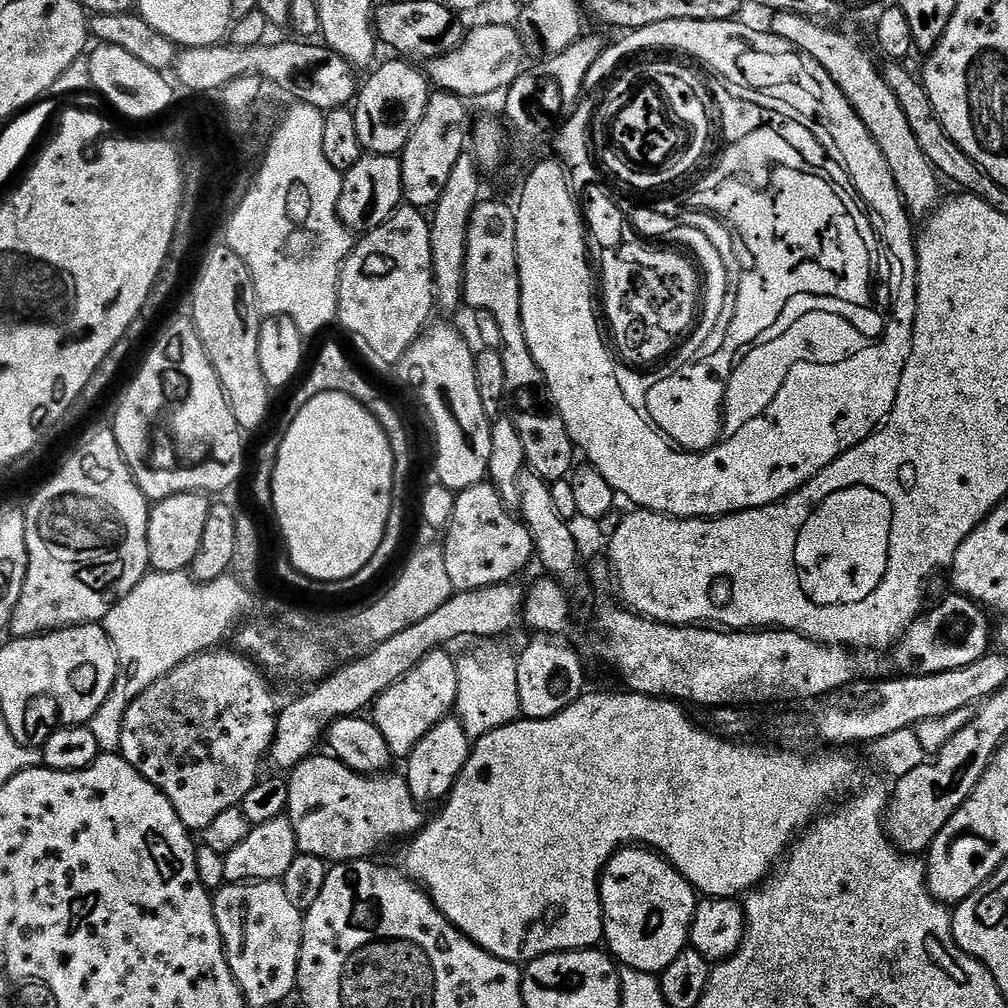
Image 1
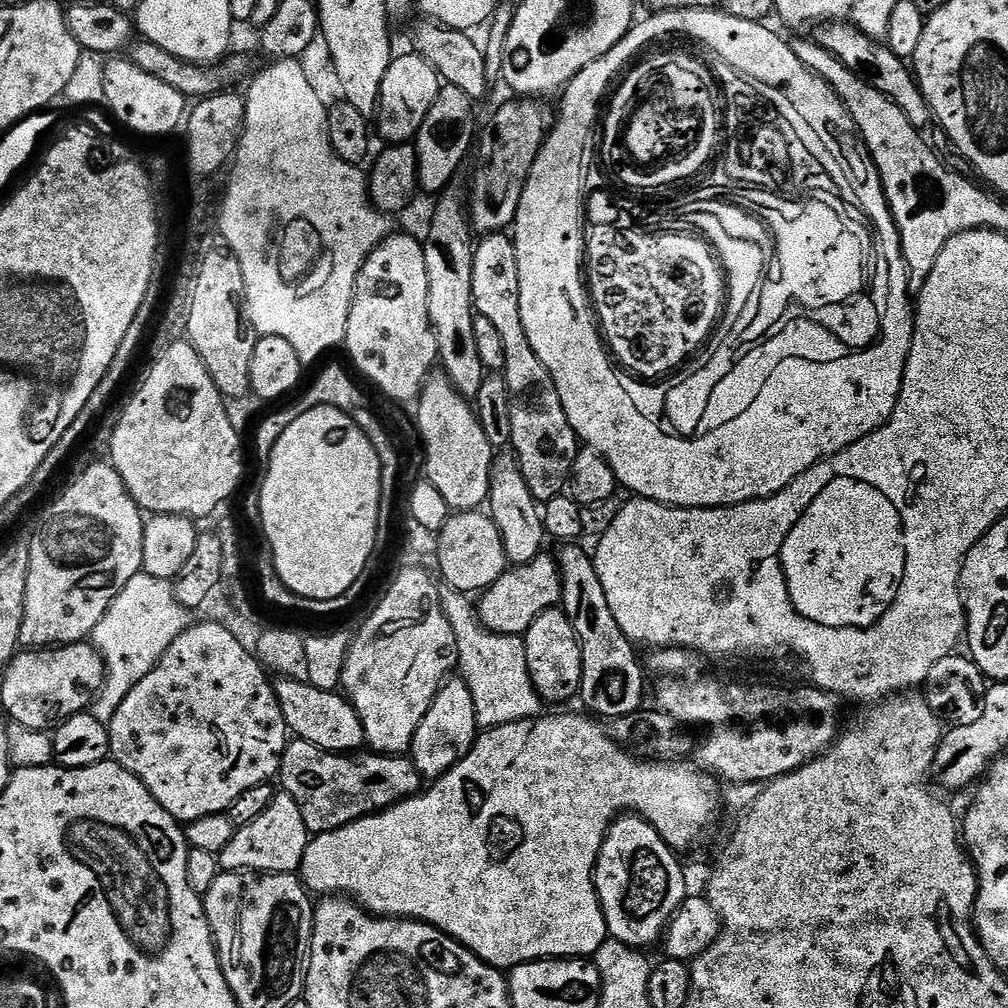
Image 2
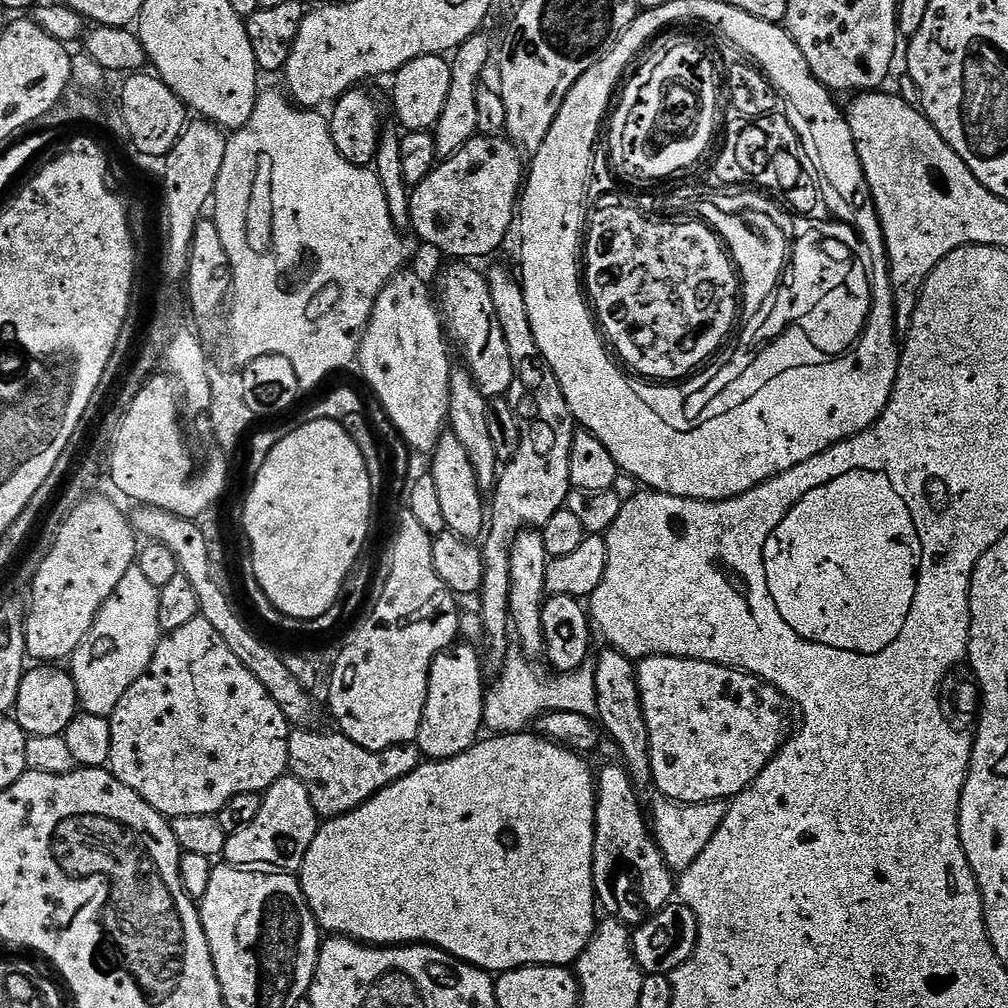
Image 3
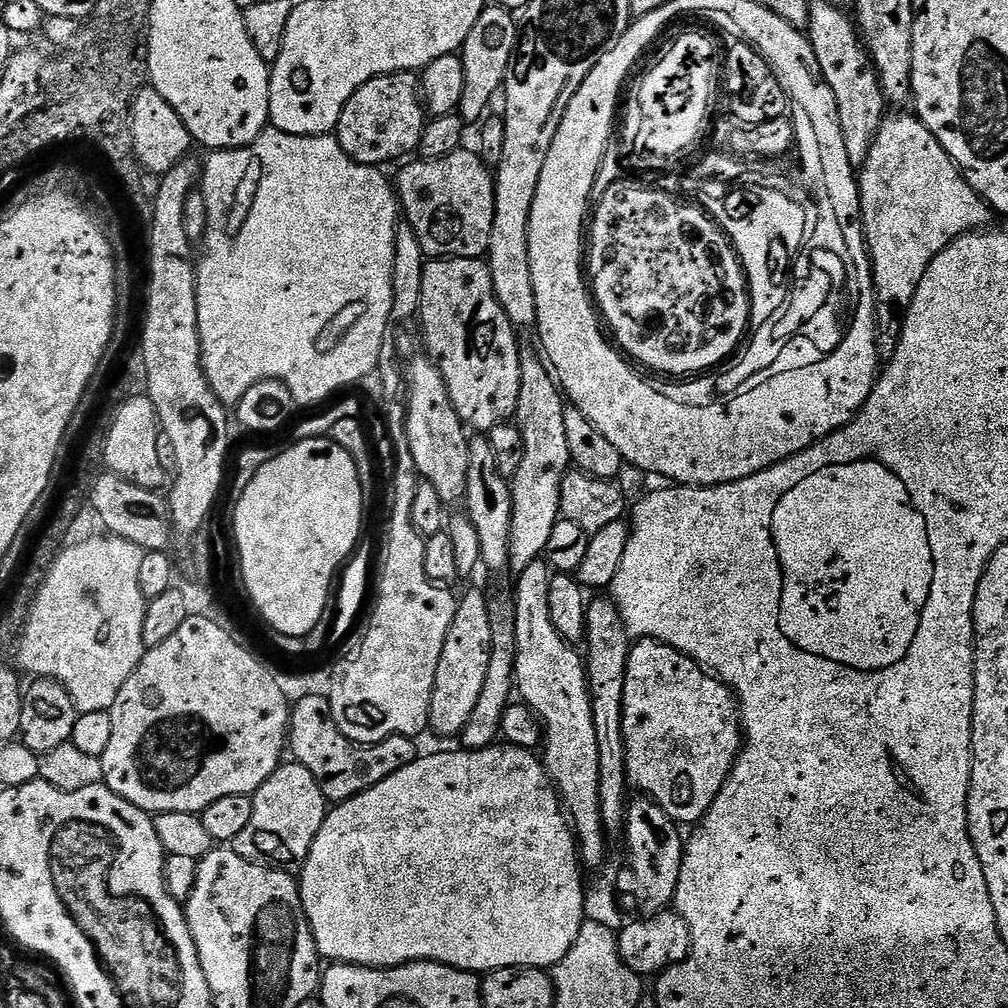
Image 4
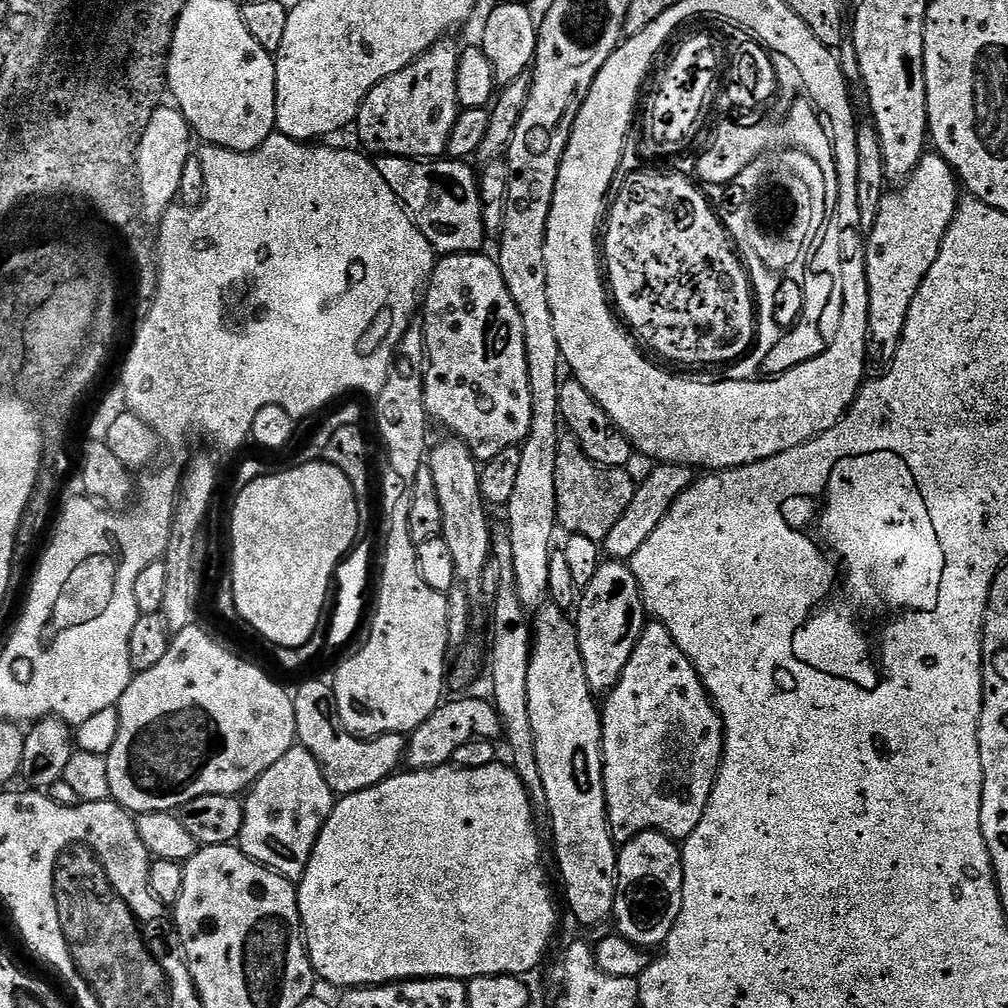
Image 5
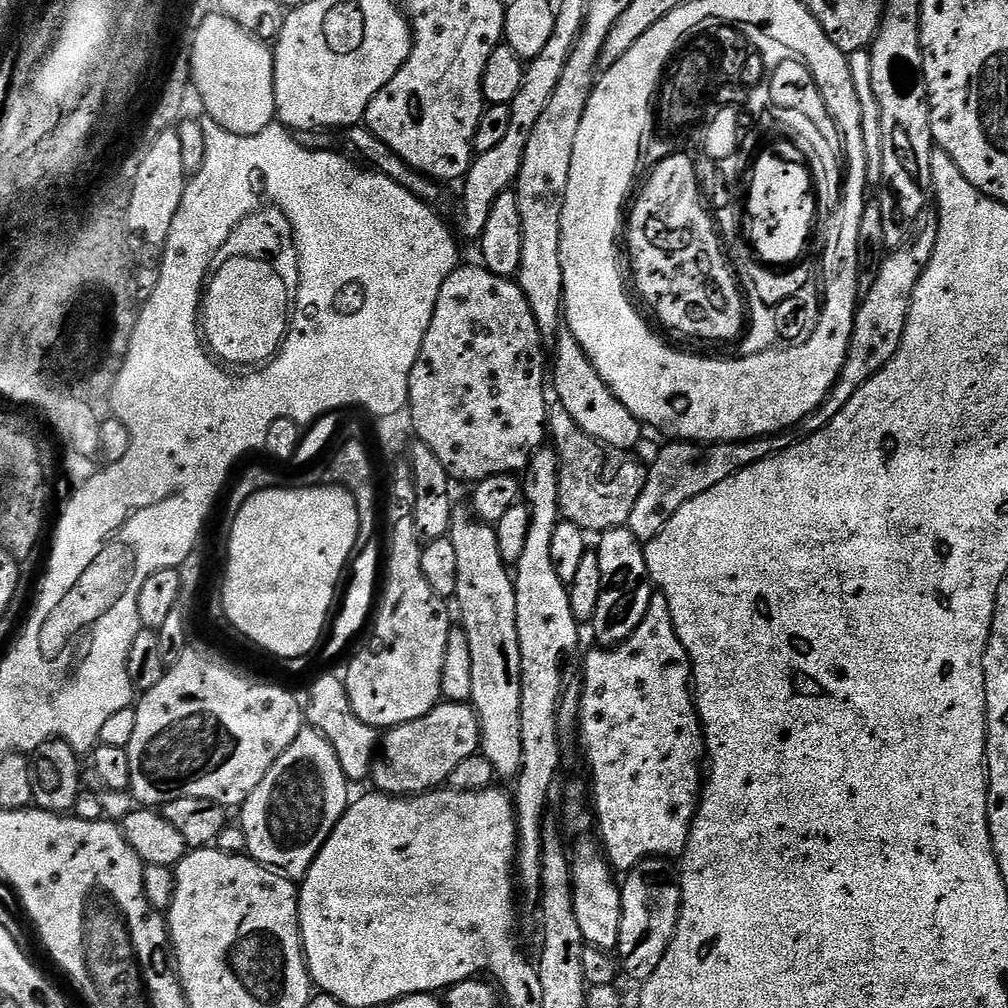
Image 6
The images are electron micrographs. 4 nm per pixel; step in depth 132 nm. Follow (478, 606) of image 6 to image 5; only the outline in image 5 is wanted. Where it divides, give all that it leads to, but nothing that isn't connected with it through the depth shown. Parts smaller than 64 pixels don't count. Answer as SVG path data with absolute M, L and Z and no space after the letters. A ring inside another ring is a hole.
M447 438L440 445L431 449L426 460L426 467L434 474L434 486L438 489L438 502L442 502L442 535L446 546L450 546L450 555L454 558L456 579L459 583L467 584L469 589L481 587L486 566L492 551L492 533L488 528L488 512L484 495L480 492L480 469L472 452L460 440Z

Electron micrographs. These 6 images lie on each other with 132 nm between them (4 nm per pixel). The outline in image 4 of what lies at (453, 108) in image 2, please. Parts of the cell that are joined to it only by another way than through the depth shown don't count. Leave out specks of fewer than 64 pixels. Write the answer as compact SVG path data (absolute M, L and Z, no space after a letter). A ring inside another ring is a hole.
M499 6L485 7L478 22L474 22L474 30L470 30L466 38L462 49L466 86L462 90L462 102L458 109L458 115L465 125L472 126L472 123L475 125L483 121L492 99L495 96L497 99L498 93L504 87L504 80L518 51L518 20L512 16L515 15L509 9Z

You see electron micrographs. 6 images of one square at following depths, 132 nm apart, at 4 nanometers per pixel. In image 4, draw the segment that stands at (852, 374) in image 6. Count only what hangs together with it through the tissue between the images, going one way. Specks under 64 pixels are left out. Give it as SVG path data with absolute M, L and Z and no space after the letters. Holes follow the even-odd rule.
M915 114L909 116L889 115L870 146L870 154L863 167L858 170L860 185L860 215L864 221L864 238L872 261L872 287L876 290L876 323L878 335L876 349L881 361L894 358L904 319L914 302L918 282L926 278L930 262L946 246L959 236L983 229L994 219L994 213L977 192L968 185L968 180L959 166L946 154L944 147L930 134L930 130Z

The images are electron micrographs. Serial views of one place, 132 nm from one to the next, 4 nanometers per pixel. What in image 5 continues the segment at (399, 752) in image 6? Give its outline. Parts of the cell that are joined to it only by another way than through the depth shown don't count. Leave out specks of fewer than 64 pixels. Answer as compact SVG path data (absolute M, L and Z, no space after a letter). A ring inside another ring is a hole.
M491 699L450 700L441 703L440 707L434 710L434 714L430 714L430 718L426 718L426 722L422 722L422 726L418 726L407 737L406 764L409 769L438 768L451 761L458 746L466 746L466 742L477 738L495 741L501 735L500 716Z

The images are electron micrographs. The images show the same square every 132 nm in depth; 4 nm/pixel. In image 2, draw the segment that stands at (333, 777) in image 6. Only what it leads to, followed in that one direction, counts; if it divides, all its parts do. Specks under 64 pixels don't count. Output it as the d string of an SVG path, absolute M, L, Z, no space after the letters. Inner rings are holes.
M278 794L270 802L270 806L266 806L262 818L254 818L254 822L250 822L250 826L242 826L236 830L230 846L226 846L226 850L222 850L219 854L220 867L225 872L243 872L245 874L295 873L306 854L309 839L310 833L306 822L302 822L302 810L298 810L298 802L294 802L294 798L290 798L287 794Z

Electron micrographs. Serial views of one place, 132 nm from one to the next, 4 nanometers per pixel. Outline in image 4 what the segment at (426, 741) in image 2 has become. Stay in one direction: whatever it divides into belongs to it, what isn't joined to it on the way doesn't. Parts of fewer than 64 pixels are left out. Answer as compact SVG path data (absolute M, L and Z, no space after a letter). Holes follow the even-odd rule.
M478 588L470 589L457 601L454 620L447 631L435 674L434 694L431 696L431 718L429 727L440 736L457 737L470 720L471 711L477 705L478 696L486 680L490 666L493 634L490 629L490 600Z

